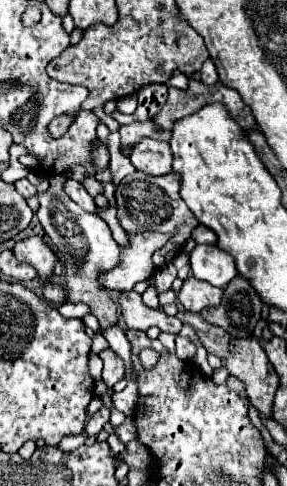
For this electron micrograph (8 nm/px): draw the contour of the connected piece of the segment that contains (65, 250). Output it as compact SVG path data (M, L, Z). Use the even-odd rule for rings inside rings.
M49 177L51 189L39 195L41 207L37 211L37 219L41 227L45 229L45 235L51 241L53 249L65 259L69 301L87 303L93 315L99 319L101 329L107 329L117 323L117 305L111 301L107 291L101 287L99 273L109 271L119 263L121 247L115 243L107 223L99 215L87 213L85 209L81 209L67 197L67 193L63 191L65 179L67 177Z

